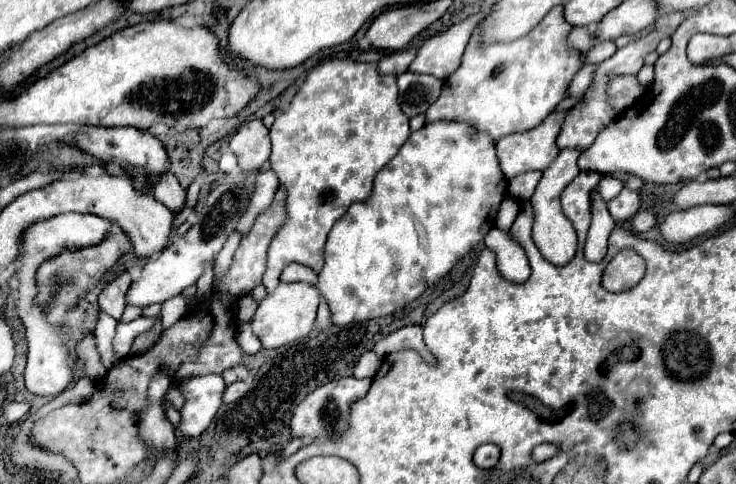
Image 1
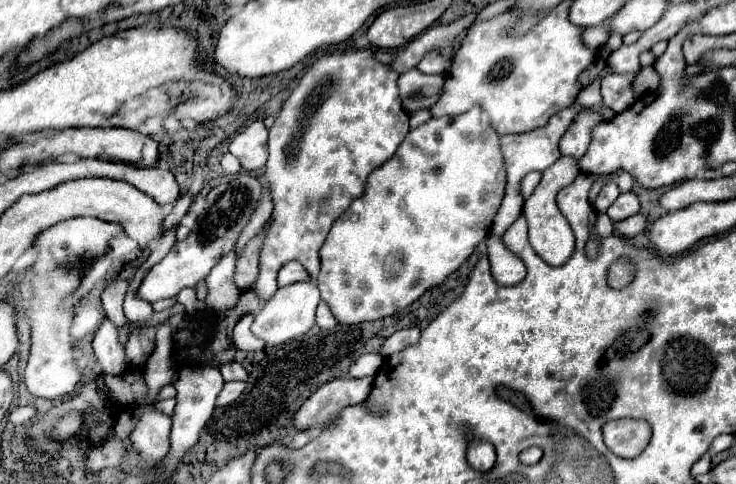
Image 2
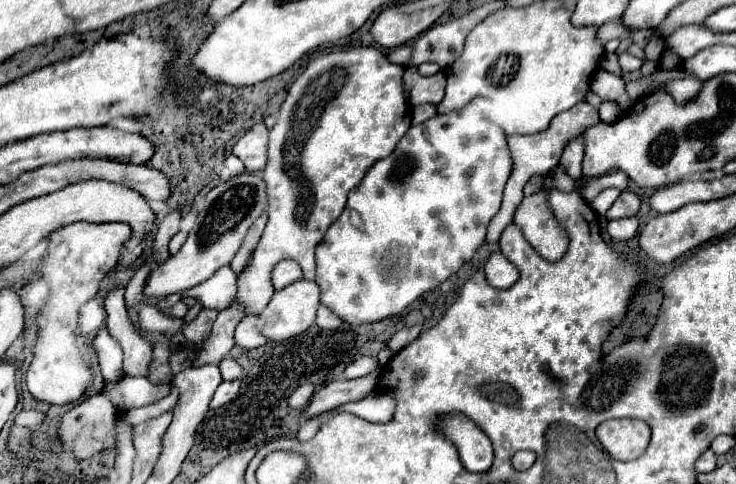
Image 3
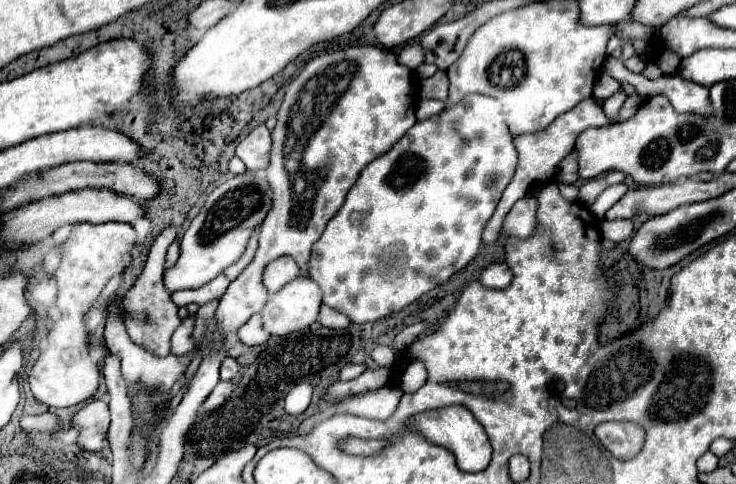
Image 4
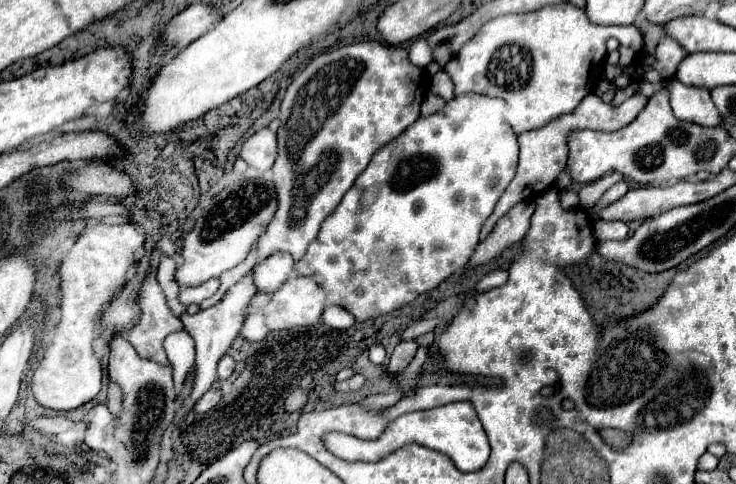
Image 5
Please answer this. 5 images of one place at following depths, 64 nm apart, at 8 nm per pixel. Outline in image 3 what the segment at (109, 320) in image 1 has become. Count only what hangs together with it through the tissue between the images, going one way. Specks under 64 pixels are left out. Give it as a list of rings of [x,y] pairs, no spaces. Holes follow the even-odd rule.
[[[102,326],[98,336],[94,338],[94,350],[98,354],[98,362],[100,362],[104,380],[108,380],[108,382],[120,380],[124,376],[122,348],[120,348],[120,344],[116,344],[116,340],[112,340],[112,336],[108,336],[106,326]]]

